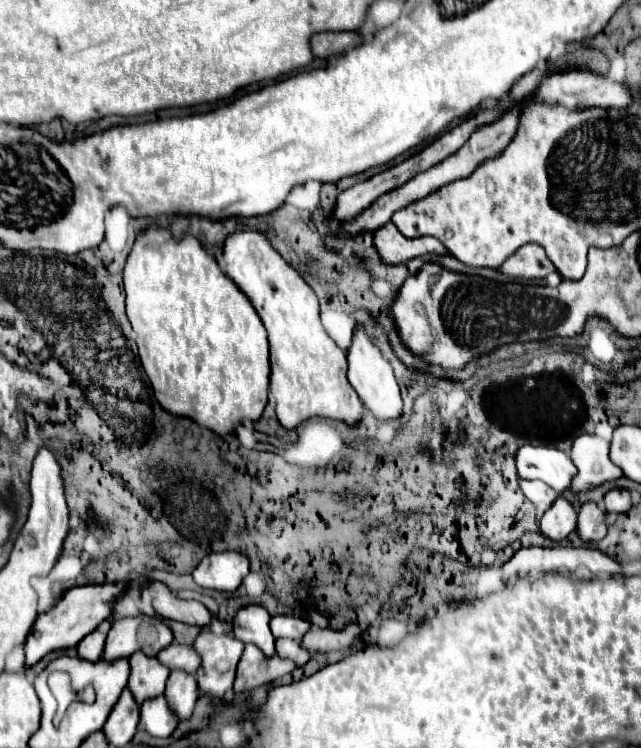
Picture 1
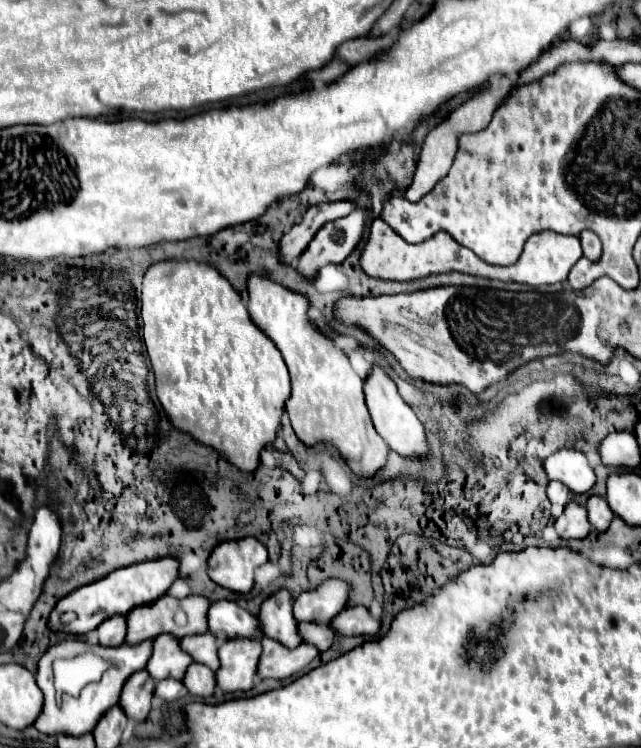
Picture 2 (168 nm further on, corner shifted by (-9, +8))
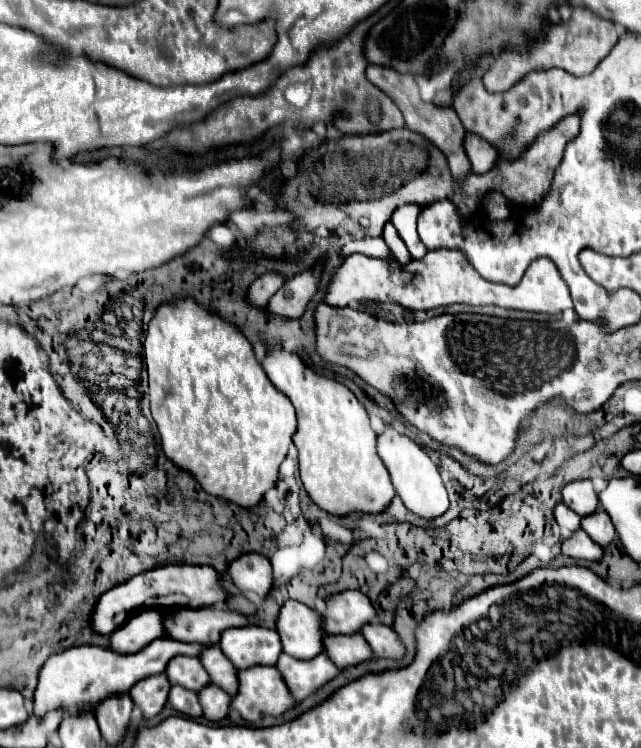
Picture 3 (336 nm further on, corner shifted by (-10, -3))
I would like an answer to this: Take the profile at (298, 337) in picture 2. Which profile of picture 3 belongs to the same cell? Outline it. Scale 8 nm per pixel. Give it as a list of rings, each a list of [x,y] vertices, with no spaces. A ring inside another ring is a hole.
[[[286,349],[268,351],[262,367],[264,367],[268,379],[272,381],[272,385],[276,385],[280,389],[280,393],[284,393],[296,409],[298,431],[294,435],[294,445],[298,449],[300,479],[302,479],[302,485],[304,485],[308,497],[322,511],[336,515],[336,517],[346,517],[352,513],[372,513],[372,515],[384,513],[384,509],[390,505],[390,501],[394,499],[396,493],[394,493],[394,485],[390,481],[388,471],[376,453],[376,435],[370,427],[368,413],[358,403],[354,393],[346,385],[342,385],[334,379],[316,375],[312,369],[308,369],[298,359],[298,355],[286,351]]]

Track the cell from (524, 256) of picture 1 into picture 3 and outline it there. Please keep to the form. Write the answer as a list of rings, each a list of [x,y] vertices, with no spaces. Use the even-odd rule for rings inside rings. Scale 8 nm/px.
[[[436,249],[428,251],[422,261],[410,261],[408,265],[400,265],[396,259],[382,261],[374,257],[366,257],[362,253],[350,255],[334,273],[328,283],[324,303],[330,307],[354,307],[358,301],[380,301],[384,305],[398,303],[408,309],[440,309],[450,307],[454,303],[464,305],[498,305],[514,311],[534,311],[545,313],[551,317],[572,309],[572,299],[568,287],[558,277],[552,261],[536,259],[526,269],[522,281],[516,287],[504,283],[486,281],[470,263],[464,259],[462,251],[452,249]]]

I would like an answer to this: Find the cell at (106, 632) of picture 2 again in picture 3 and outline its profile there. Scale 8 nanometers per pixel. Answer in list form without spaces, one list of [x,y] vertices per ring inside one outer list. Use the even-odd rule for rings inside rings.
[[[150,609],[134,615],[124,627],[116,629],[110,635],[110,647],[118,653],[136,653],[160,637],[166,637],[164,615]]]

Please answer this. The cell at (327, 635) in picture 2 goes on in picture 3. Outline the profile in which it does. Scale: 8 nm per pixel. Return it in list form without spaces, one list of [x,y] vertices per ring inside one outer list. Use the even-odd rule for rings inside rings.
[[[326,635],[324,647],[328,657],[336,663],[338,669],[346,669],[350,665],[366,663],[374,659],[372,649],[368,647],[362,635]]]

